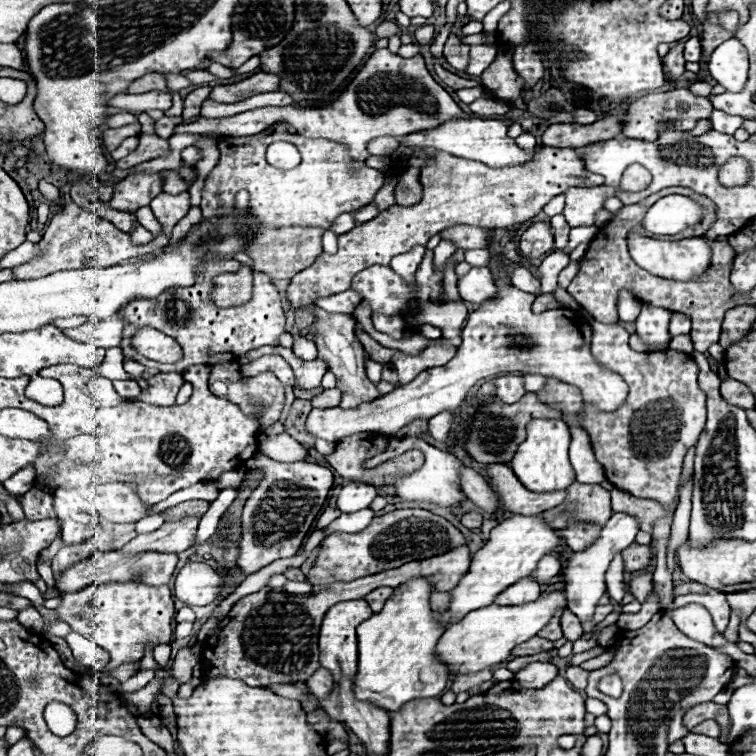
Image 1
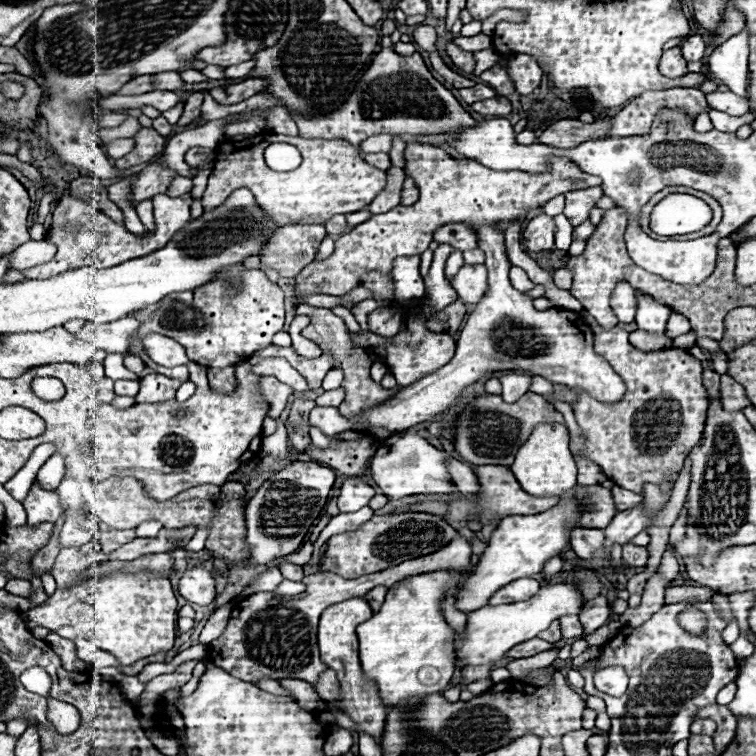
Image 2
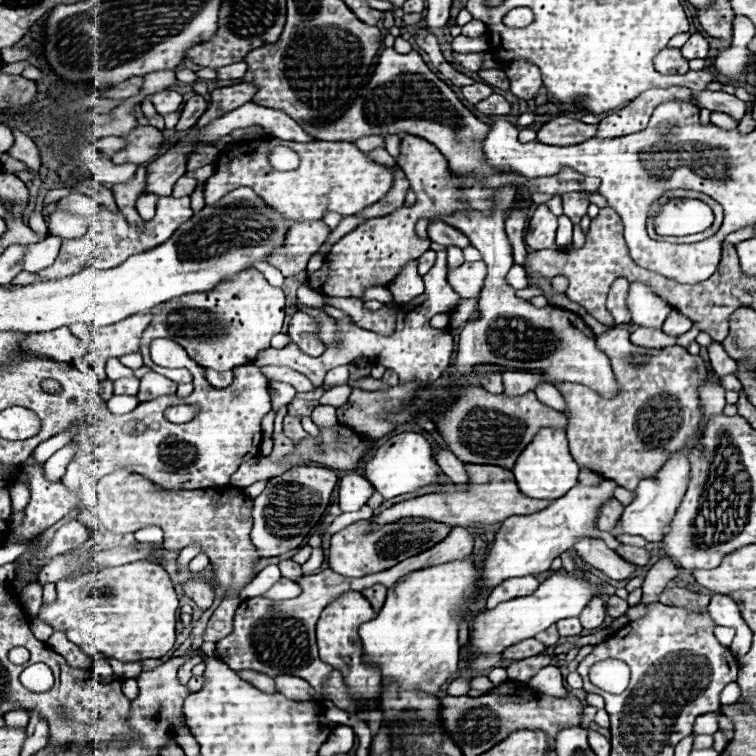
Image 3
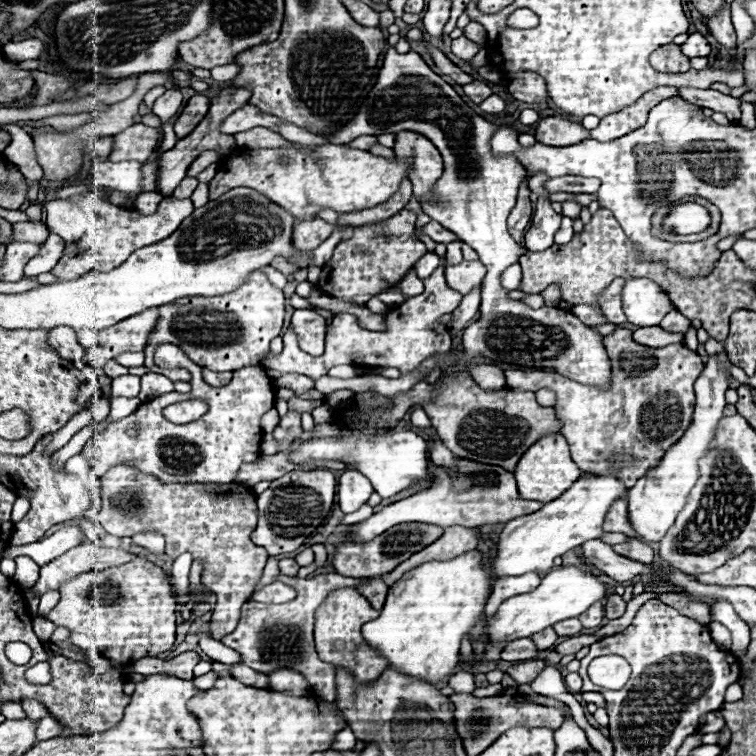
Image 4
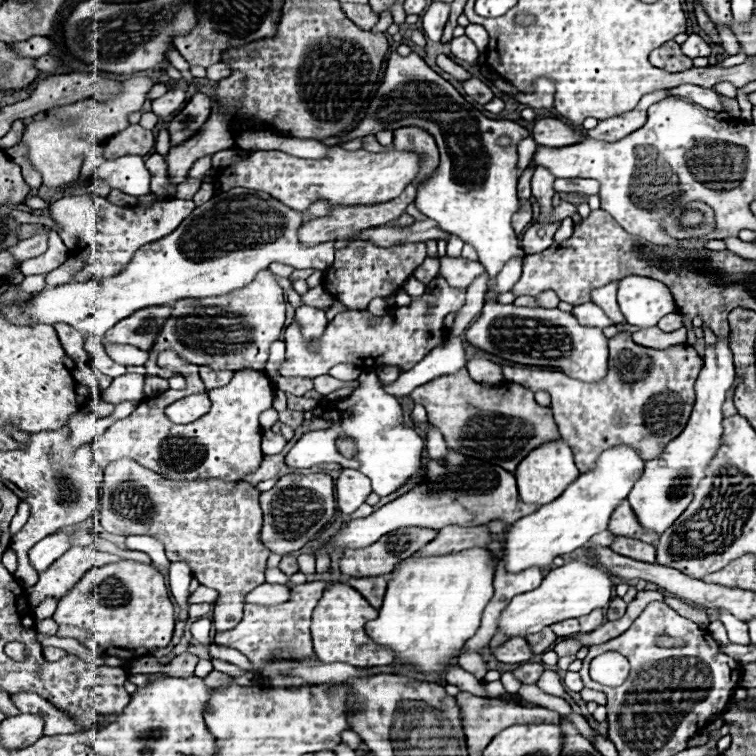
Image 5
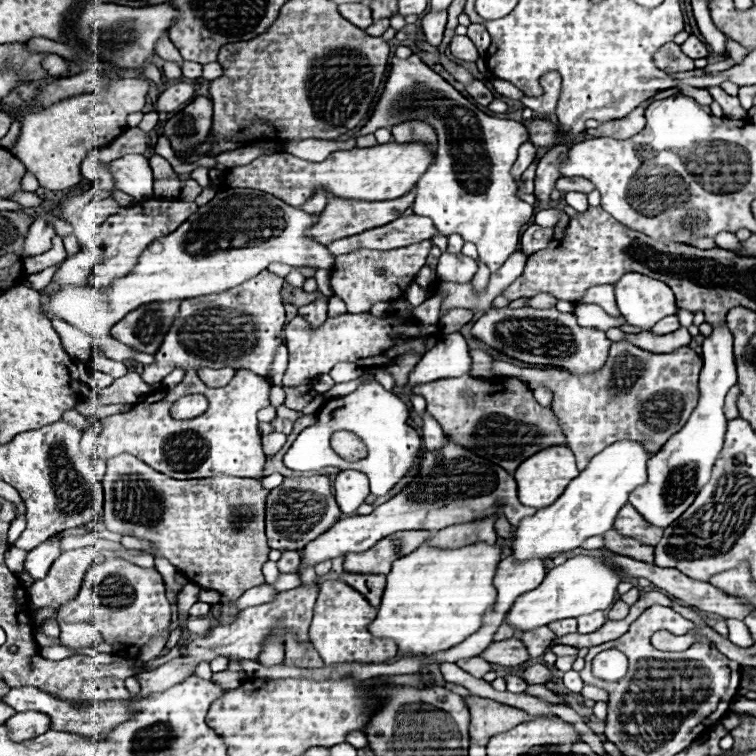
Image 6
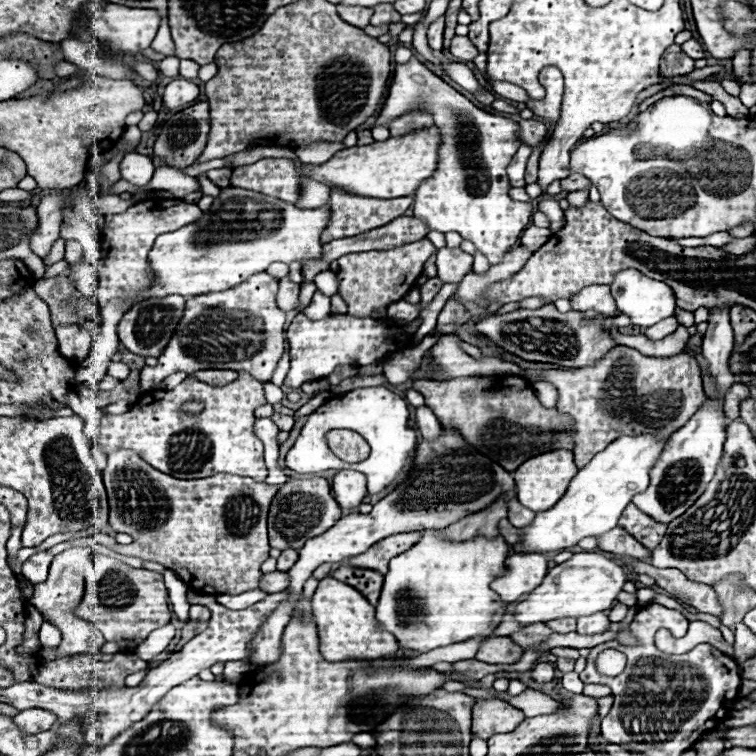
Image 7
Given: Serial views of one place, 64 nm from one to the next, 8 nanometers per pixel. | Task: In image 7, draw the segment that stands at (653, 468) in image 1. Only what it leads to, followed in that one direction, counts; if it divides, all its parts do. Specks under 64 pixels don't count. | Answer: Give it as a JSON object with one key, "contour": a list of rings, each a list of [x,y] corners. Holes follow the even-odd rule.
{"contour":[[[446,334],[440,338],[440,342],[436,346],[432,346],[434,358],[442,364],[442,368],[452,378],[458,378],[458,376],[492,376],[492,374],[526,376],[522,372],[522,368],[518,368],[516,364],[508,364],[508,362],[498,360],[498,358],[476,360],[476,358],[468,356],[466,352],[462,352],[458,342],[460,342],[460,338],[456,338],[454,334]],[[614,346],[604,360],[594,366],[578,370],[546,370],[544,380],[558,388],[558,410],[570,414],[576,422],[574,458],[582,468],[592,460],[596,452],[602,452],[612,440],[628,434],[656,434],[670,436],[682,428],[692,414],[704,404],[704,390],[700,380],[700,366],[688,354],[676,354],[670,358],[642,356],[628,346]]]}

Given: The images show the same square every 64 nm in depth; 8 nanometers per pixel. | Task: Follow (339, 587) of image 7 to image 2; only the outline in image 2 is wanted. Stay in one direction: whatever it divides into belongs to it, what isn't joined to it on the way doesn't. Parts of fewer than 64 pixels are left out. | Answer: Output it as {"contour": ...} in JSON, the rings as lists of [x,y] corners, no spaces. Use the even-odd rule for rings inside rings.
{"contour":[[[354,596],[350,600],[342,600],[338,604],[328,606],[322,616],[320,616],[320,624],[318,624],[318,646],[320,646],[320,658],[322,662],[336,670],[338,678],[340,678],[340,688],[342,688],[342,698],[340,702],[332,702],[334,708],[338,708],[340,712],[348,714],[362,732],[370,734],[374,740],[380,740],[382,730],[384,730],[384,722],[386,722],[386,706],[382,704],[378,692],[376,692],[376,682],[368,680],[360,668],[360,660],[358,660],[358,638],[356,638],[356,626],[370,620],[374,616],[370,604],[360,598]]]}

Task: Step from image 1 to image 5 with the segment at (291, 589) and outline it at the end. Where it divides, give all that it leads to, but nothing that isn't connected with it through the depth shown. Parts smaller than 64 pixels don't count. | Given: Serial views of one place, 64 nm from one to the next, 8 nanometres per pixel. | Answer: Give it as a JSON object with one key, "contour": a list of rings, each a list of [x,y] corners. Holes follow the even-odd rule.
{"contour":[[[260,584],[256,586],[252,592],[248,592],[248,596],[244,598],[246,604],[280,604],[284,600],[288,600],[290,590],[284,588],[282,584]]]}

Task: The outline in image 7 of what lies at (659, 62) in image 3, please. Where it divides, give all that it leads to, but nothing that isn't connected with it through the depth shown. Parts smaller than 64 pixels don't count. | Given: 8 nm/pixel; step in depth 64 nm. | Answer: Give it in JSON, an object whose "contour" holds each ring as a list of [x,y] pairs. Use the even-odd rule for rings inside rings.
{"contour":[[[672,44],[660,60],[660,76],[662,78],[674,78],[680,74],[688,74],[694,70],[694,60],[690,56],[684,56],[684,52]]]}

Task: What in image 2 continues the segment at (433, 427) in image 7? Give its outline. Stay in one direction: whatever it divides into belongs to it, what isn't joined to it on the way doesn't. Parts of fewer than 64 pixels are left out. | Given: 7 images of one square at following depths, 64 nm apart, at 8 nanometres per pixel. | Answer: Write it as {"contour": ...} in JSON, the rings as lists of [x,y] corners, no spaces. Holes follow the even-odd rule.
{"contour":[[[448,458],[446,460],[446,466],[448,466],[448,474],[452,476],[452,482],[456,484],[458,492],[464,494],[464,496],[474,496],[480,488],[478,486],[478,480],[476,480],[476,474],[472,472],[472,468],[456,458]]]}

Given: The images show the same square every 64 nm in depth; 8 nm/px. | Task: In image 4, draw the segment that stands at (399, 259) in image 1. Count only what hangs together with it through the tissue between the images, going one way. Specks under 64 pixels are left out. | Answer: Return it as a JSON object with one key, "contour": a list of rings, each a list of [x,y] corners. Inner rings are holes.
{"contour":[[[410,270],[395,288],[401,291],[402,294],[406,294],[406,296],[416,296],[424,291],[424,283],[416,276],[414,270]]]}

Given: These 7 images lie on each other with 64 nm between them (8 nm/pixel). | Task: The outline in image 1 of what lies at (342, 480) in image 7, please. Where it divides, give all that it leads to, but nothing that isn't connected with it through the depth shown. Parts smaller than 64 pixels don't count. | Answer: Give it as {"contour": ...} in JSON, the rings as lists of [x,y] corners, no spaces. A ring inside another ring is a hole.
{"contour":[[[348,482],[340,490],[338,508],[344,514],[352,514],[368,508],[376,496],[378,496],[378,490],[374,486],[362,484],[362,482]]]}

